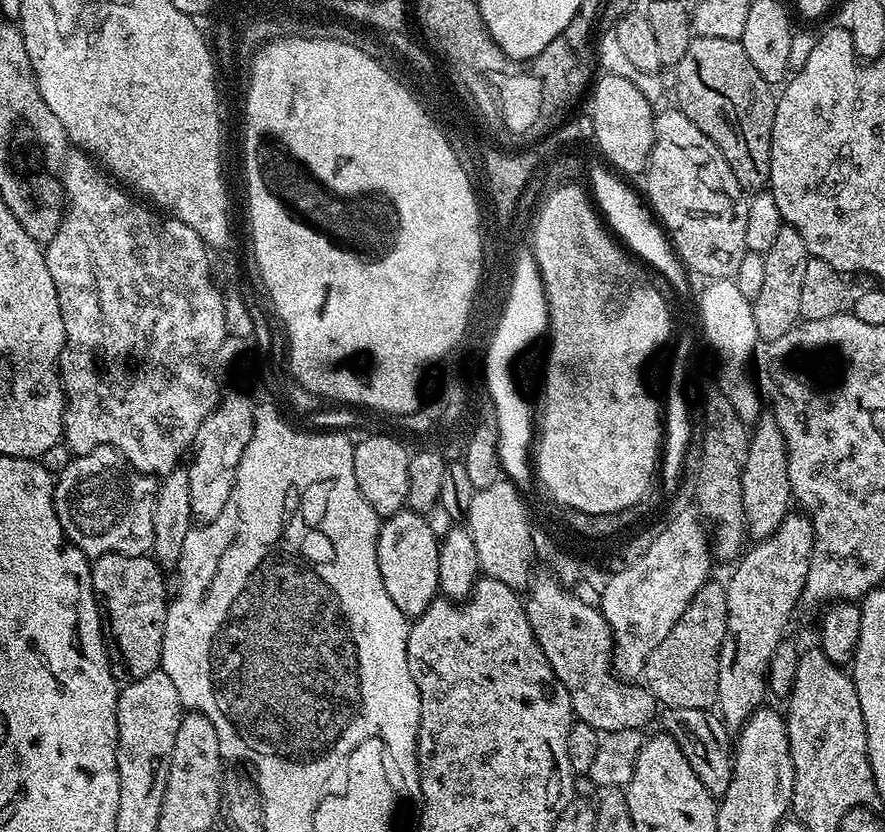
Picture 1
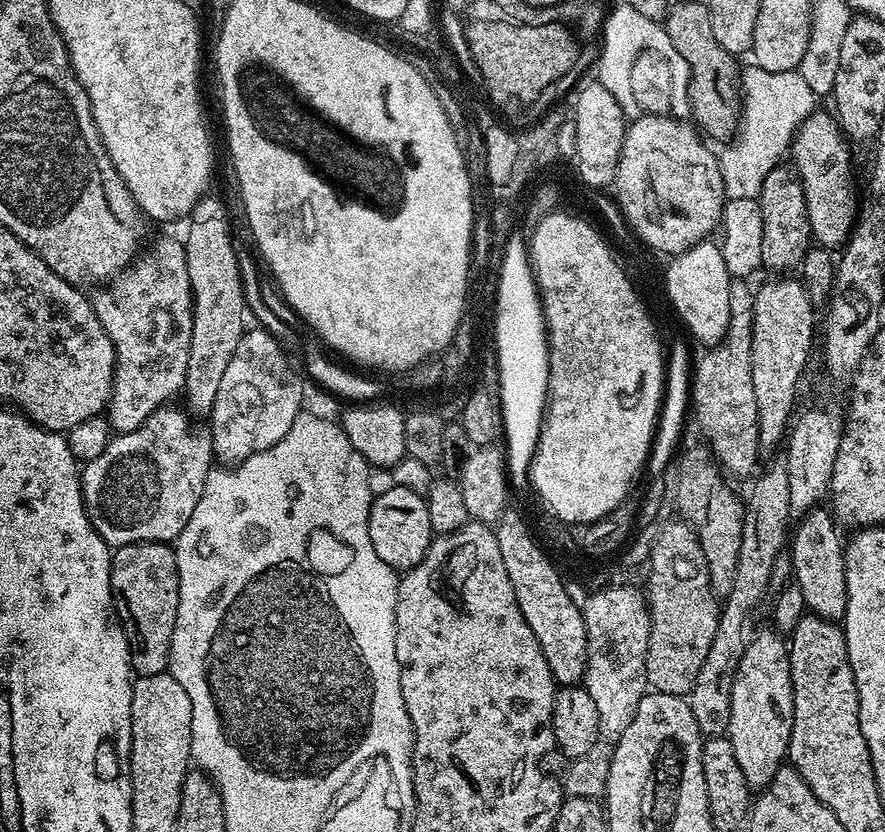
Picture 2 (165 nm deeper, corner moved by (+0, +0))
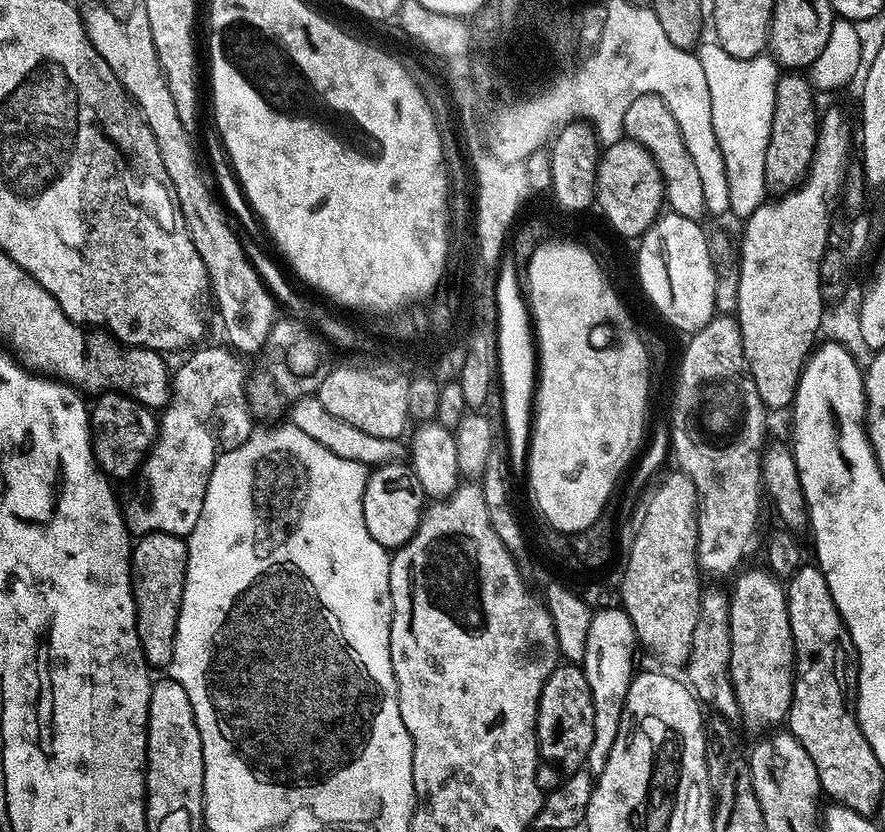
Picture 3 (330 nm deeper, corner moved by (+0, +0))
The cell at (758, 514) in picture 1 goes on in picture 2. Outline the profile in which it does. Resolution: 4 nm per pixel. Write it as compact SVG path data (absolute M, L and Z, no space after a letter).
M772 278L754 295L754 330L752 331L752 349L750 366L754 378L754 398L758 402L759 447L781 447L793 419L792 407L796 404L796 387L800 384L800 375L808 364L808 355L812 352L812 311L814 305L799 279Z

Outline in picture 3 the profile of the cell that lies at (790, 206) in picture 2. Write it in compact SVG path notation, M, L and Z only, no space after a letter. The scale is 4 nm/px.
M788 70L779 77L777 97L774 103L773 126L770 127L770 142L766 146L765 182L769 189L783 194L805 179L816 152L818 131L817 93L811 79L796 70Z

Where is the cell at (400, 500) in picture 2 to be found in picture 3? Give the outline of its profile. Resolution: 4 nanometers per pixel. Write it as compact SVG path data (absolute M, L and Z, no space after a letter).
M411 463L377 464L369 471L362 514L366 518L366 530L370 530L374 542L389 550L401 548L416 533L425 507L426 497Z

